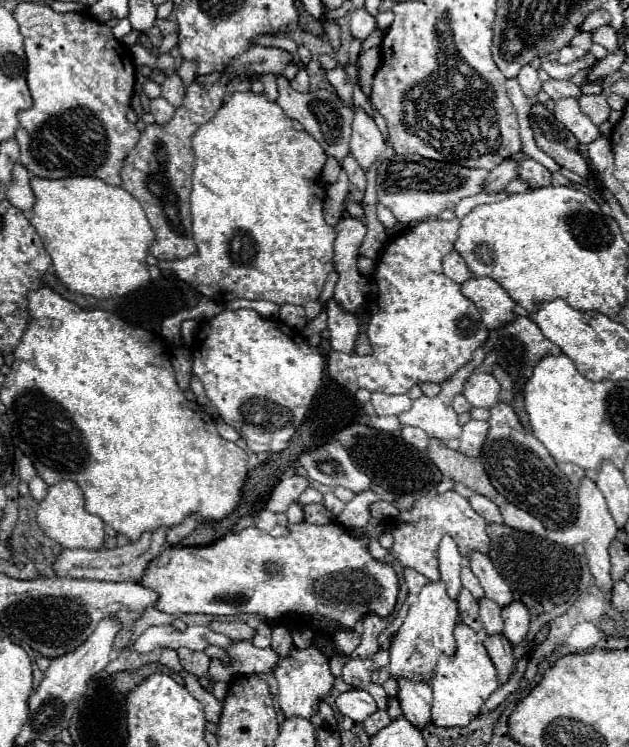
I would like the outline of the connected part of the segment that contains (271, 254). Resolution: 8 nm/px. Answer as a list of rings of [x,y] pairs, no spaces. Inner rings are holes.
[[[246,91],[232,93],[218,113],[194,133],[192,147],[196,163],[190,211],[198,257],[166,263],[166,269],[172,269],[182,281],[214,301],[236,297],[266,299],[276,305],[306,305],[308,301],[316,301],[326,275],[334,269],[330,261],[336,239],[334,227],[322,217],[324,187],[320,173],[328,155],[318,141],[306,131],[296,131],[292,119],[282,113],[278,103],[268,101],[264,93]]]

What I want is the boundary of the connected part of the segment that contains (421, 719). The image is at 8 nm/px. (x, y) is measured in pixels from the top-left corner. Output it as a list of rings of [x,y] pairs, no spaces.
[[[406,677],[398,679],[398,701],[402,705],[404,717],[418,729],[430,723],[430,705],[432,705],[432,687],[428,681],[412,681]]]

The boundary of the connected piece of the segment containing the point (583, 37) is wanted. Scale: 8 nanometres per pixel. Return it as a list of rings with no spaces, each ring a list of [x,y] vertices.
[[[576,33],[570,41],[572,47],[580,47],[582,51],[590,51],[590,45],[592,45],[592,33]]]

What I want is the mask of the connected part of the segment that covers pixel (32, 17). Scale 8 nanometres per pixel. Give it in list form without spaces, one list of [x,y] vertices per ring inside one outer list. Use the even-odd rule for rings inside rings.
[[[22,1],[14,11],[14,19],[18,21],[20,33],[24,35],[28,61],[26,79],[34,99],[30,109],[18,113],[20,127],[16,131],[16,141],[20,145],[22,165],[30,173],[46,179],[90,175],[100,177],[110,185],[120,185],[120,169],[124,159],[140,137],[136,125],[126,119],[136,81],[130,49],[112,35],[108,25],[96,23],[84,13],[56,13],[44,3]]]

